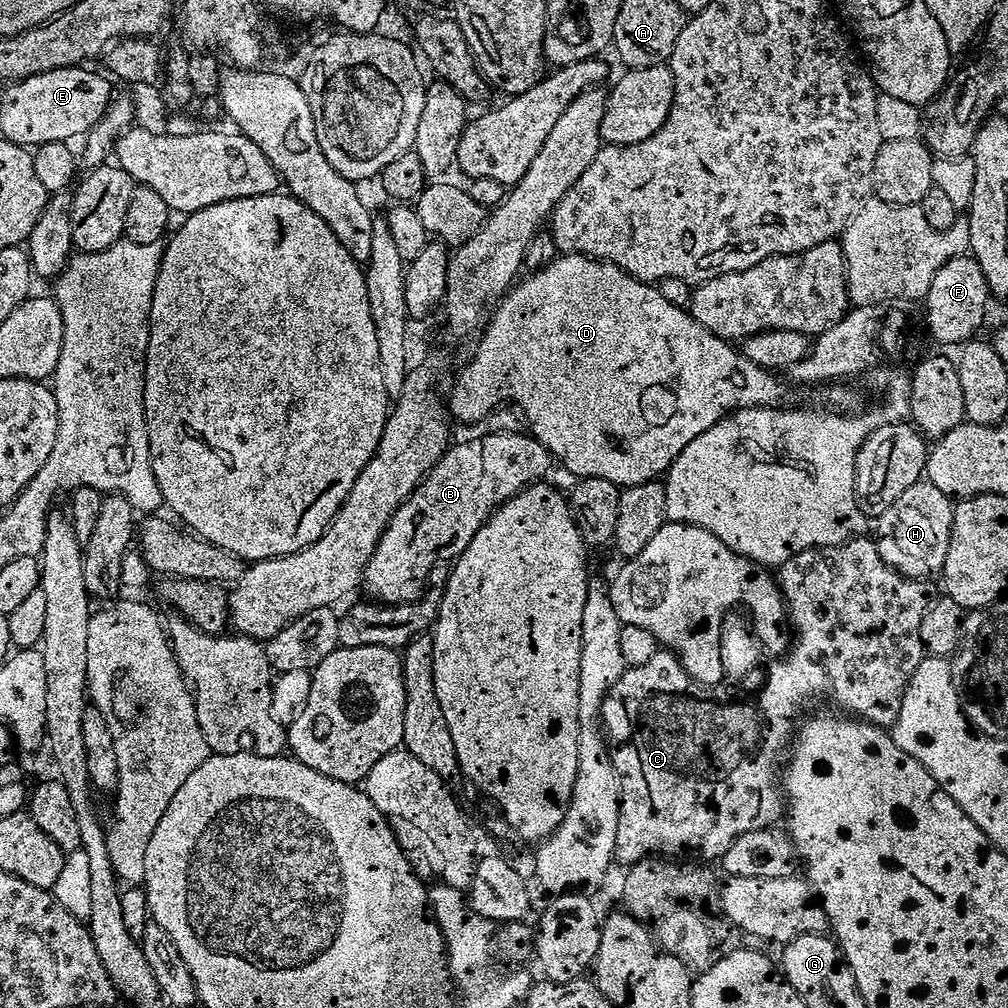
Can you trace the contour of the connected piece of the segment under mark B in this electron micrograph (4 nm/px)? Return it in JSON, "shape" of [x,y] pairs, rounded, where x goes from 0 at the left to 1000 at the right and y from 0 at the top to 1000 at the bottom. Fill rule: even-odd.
{"shape":[[[523,428],[484,429],[481,433],[472,433],[457,440],[449,439],[440,447],[438,454],[435,454],[432,462],[417,475],[417,481],[401,495],[399,502],[391,506],[379,526],[377,537],[373,539],[371,550],[361,563],[360,586],[365,586],[370,596],[381,601],[396,601],[416,595],[422,590],[421,578],[432,565],[433,560],[439,556],[447,557],[458,546],[462,546],[466,534],[482,519],[484,513],[510,489],[523,484],[525,480],[539,477],[548,460],[548,449]]]}

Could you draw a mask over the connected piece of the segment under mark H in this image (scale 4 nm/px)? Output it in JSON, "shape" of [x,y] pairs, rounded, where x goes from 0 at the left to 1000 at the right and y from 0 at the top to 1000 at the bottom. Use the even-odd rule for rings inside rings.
{"shape":[[[914,474],[910,480],[903,482],[903,486],[899,486],[899,490],[895,490],[883,501],[874,512],[868,513],[867,520],[869,520],[869,529],[867,529],[867,535],[869,537],[869,545],[871,550],[875,554],[877,560],[882,560],[888,567],[895,568],[896,571],[902,573],[921,573],[924,567],[932,568],[937,563],[937,555],[940,549],[940,539],[942,538],[942,530],[944,529],[944,506],[946,500],[945,497],[940,497],[940,492],[932,484],[929,480],[920,480],[920,475]]]}

